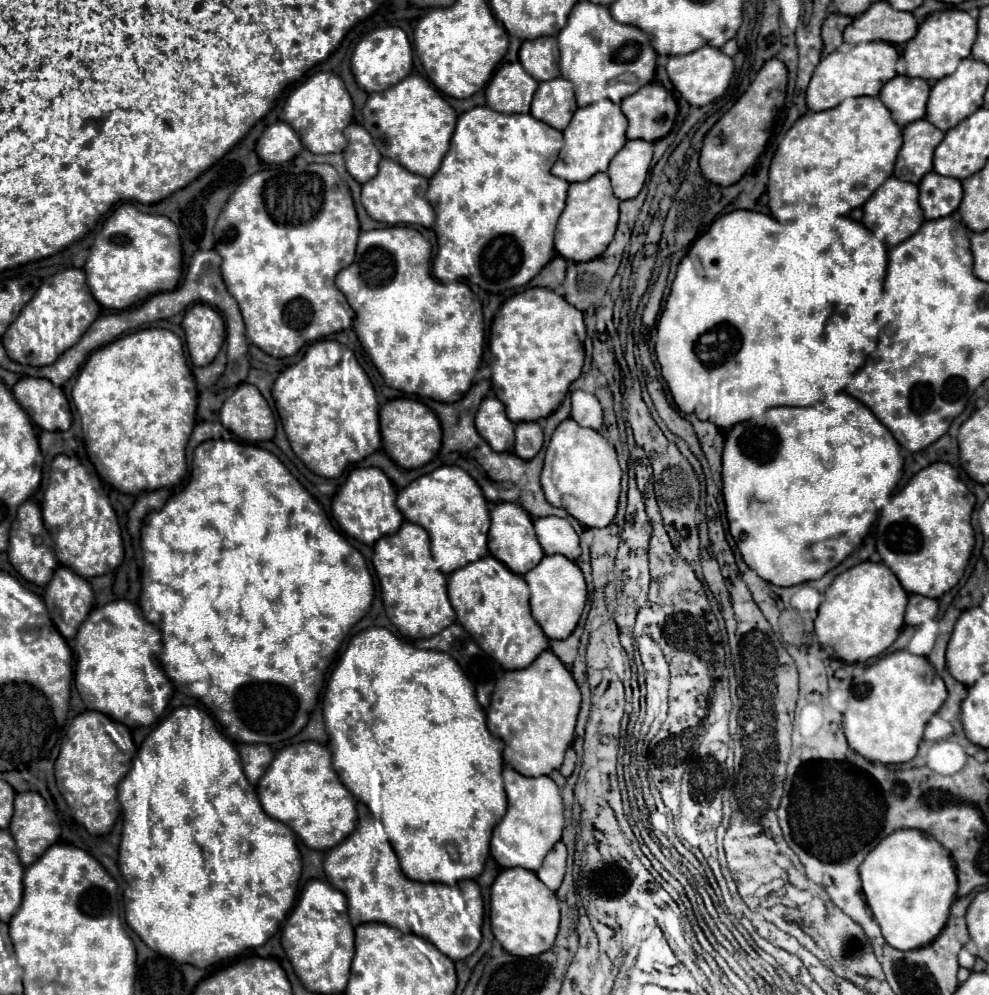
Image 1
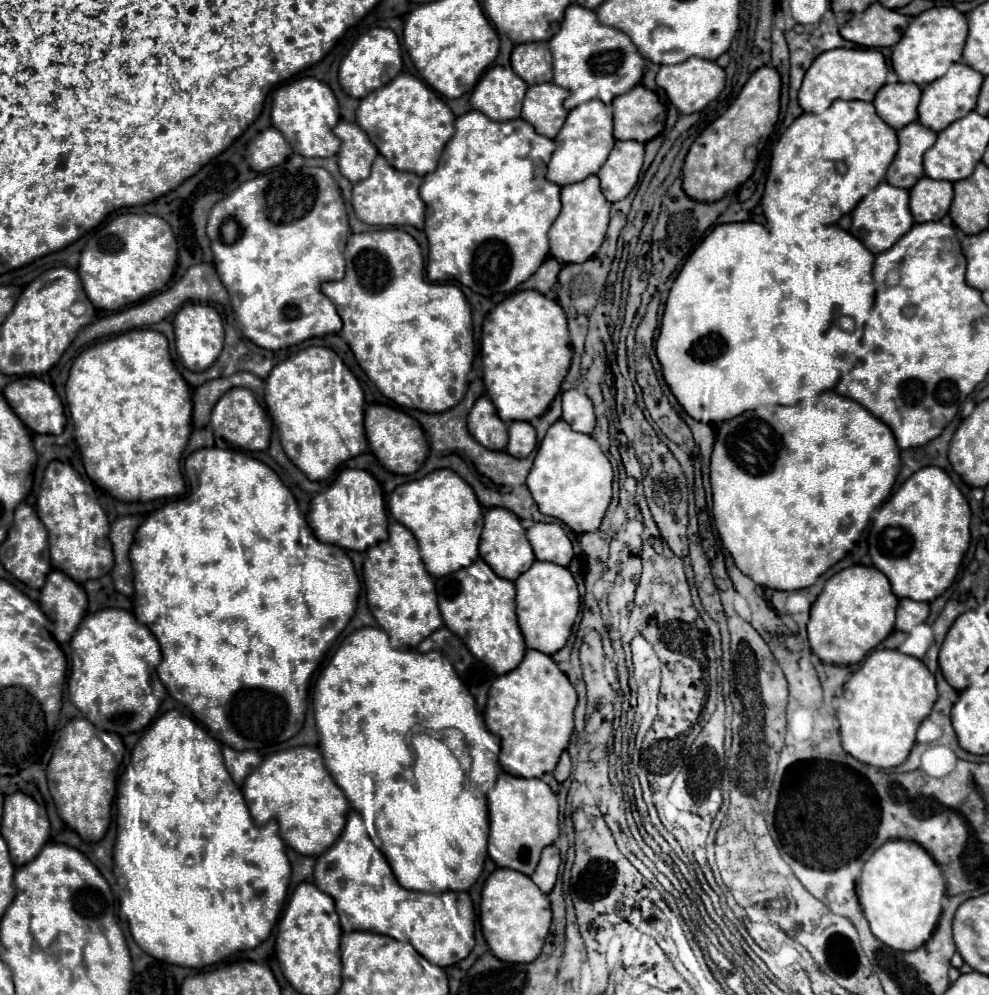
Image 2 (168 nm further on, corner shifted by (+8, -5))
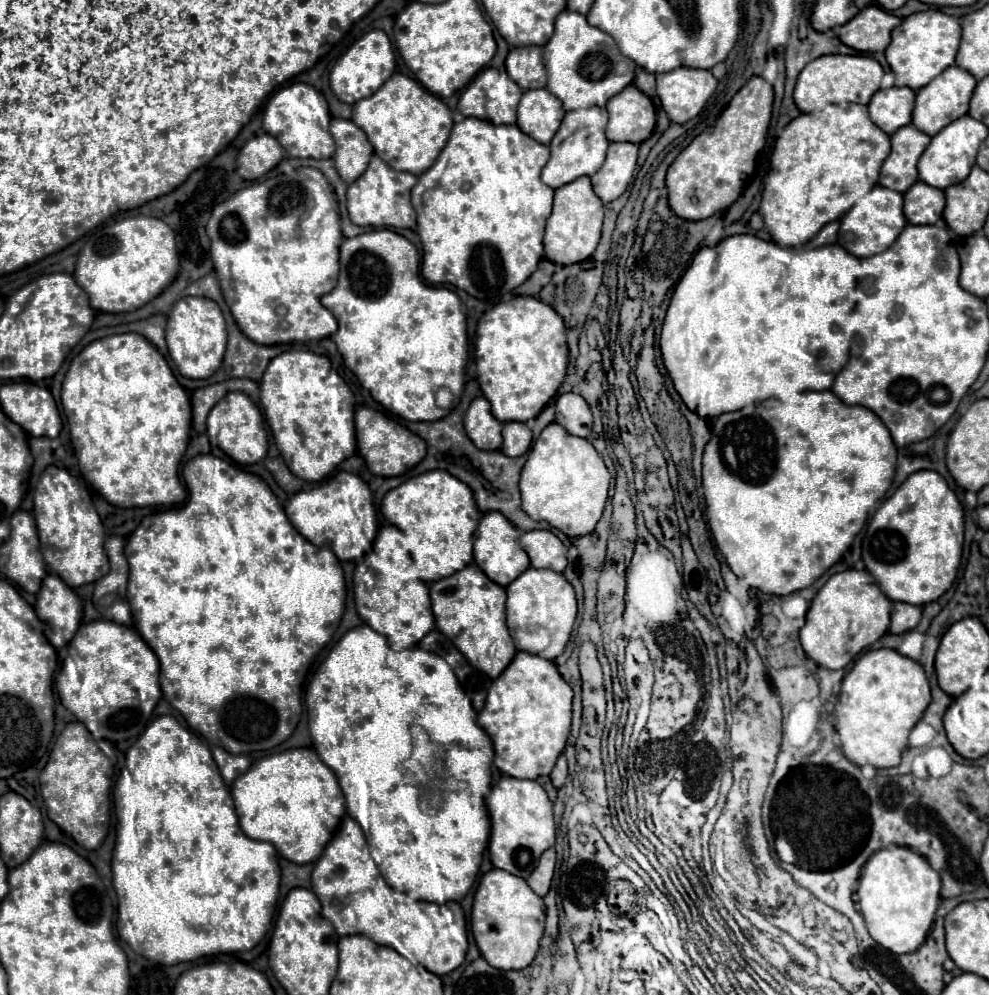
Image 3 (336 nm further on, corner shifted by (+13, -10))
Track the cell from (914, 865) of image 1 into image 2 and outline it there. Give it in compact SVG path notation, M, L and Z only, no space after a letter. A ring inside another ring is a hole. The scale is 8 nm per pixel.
M892 839L874 851L862 865L856 893L870 923L872 935L898 951L914 951L932 935L946 895L946 881L938 863L914 841Z

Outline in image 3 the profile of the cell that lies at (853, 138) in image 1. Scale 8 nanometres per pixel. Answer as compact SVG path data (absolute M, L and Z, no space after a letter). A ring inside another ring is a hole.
M829 104L829 106L823 106L823 108L819 108L819 110L813 110L811 114L801 112L795 120L791 120L791 122L783 128L781 136L777 138L775 148L773 148L773 154L771 154L771 172L767 174L767 178L764 180L759 214L763 216L765 228L769 230L771 238L773 238L779 246L783 246L783 248L785 248L785 246L787 246L787 248L797 248L797 246L807 244L825 224L829 224L829 222L833 222L833 220L839 220L859 198L863 198L863 194L867 194L867 192L877 184L879 168L881 168L883 160L887 158L889 150L891 150L889 136L887 136L883 130L879 130L879 126L875 126L875 124L871 122L871 118L869 118L869 114L867 114L867 106L863 106L863 104Z

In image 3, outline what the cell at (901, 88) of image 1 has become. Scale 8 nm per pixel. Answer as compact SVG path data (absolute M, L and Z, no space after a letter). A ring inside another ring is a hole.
M887 88L877 90L869 102L871 120L887 134L893 134L901 126L911 124L911 112L915 104L915 92L911 88Z

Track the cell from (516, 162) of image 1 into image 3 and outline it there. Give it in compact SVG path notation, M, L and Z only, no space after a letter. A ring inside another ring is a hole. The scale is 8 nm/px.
M463 118L461 122L457 122L453 126L451 136L449 136L445 148L441 150L437 162L427 172L423 172L419 176L417 186L411 190L411 204L417 212L417 234L419 234L421 245L423 245L421 247L423 254L421 258L422 278L425 278L429 284L453 284L479 300L489 300L489 298L497 300L505 292L511 292L517 286L521 286L535 272L539 260L543 258L543 230L545 230L545 222L551 214L553 194L555 194L553 188L543 184L539 178L543 166L547 164L547 158L549 158L549 146L535 142L533 138L523 134L517 126L495 126L495 124L483 122L479 118Z

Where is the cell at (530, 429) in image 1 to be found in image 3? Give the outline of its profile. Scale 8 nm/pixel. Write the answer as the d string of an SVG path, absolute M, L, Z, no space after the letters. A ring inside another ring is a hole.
M507 422L503 426L503 448L501 452L507 456L521 456L531 446L531 430L525 422Z

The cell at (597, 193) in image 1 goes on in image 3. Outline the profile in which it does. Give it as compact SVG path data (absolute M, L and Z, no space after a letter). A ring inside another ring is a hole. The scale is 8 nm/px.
M581 176L575 182L557 188L553 200L553 212L547 218L547 228L543 238L544 257L563 266L587 260L599 244L601 224L603 224L603 202L593 192L589 176Z

